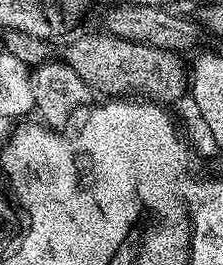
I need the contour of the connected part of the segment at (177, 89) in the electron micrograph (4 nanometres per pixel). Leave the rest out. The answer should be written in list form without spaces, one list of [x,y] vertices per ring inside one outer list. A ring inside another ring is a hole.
[[[98,34],[83,35],[73,40],[61,55],[62,62],[73,69],[92,90],[107,93],[109,97],[127,97],[130,96],[127,94],[133,93],[135,95],[132,96],[163,105],[171,105],[182,95],[184,98],[189,87],[189,73],[178,52],[131,42],[115,35]]]

